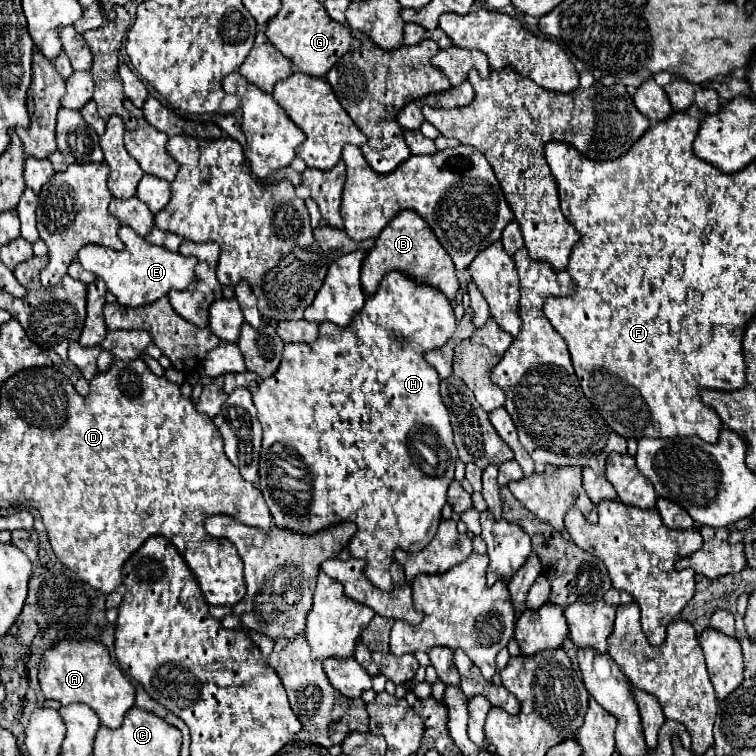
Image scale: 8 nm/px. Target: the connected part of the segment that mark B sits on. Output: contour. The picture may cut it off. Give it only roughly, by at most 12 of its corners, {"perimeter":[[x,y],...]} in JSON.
{"perimeter":[[400,212],[362,260],[366,296],[402,272],[454,300],[452,258],[416,212]]}

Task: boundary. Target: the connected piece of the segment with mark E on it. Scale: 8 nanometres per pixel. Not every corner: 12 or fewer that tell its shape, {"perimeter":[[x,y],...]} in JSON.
{"perimeter":[[120,228],[122,252],[84,246],[84,270],[122,306],[188,288],[196,258]]}

